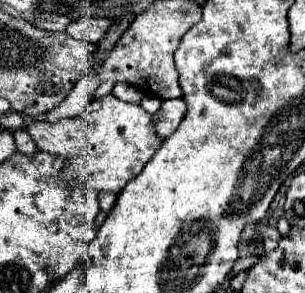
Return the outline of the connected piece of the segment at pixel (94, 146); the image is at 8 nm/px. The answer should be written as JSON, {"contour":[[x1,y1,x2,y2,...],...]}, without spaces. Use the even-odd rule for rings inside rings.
{"contour":[[114,94,92,100,86,110,68,120,56,124,50,122,30,122,28,132,34,138,38,150,64,156,66,170,62,174,68,180,76,180,96,188,98,192,120,192,134,176,142,172,146,162,156,154,162,140,154,132,152,114,148,114,138,104,120,102]]}

